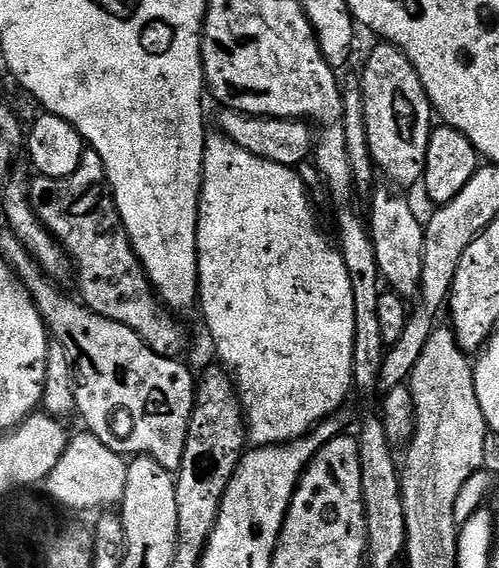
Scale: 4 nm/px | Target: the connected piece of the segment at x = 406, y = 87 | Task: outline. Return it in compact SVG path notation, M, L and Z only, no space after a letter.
M378 43L378 46L370 53L370 58L366 61L366 66L362 69L360 74L362 82L362 94L364 95L364 123L368 127L368 147L372 151L372 159L376 166L377 172L382 173L387 177L389 184L394 187L402 187L398 185L415 185L417 186L422 180L422 172L426 166L426 156L428 155L428 139L430 138L430 131L432 128L432 110L430 107L430 100L424 91L424 83L420 83L420 75L416 75L416 67L412 67L412 63L408 63L408 59L402 54L395 45L387 45L385 43Z

